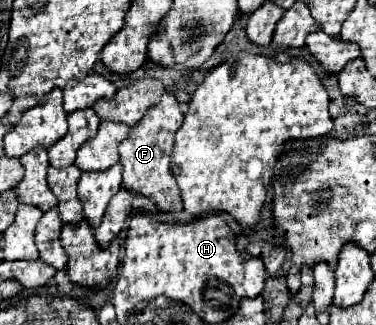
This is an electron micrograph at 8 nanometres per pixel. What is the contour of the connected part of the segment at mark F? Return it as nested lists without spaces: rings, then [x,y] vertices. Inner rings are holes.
[[[173,94],[161,98],[157,108],[151,108],[137,128],[131,128],[129,138],[119,146],[119,162],[123,166],[123,188],[129,192],[149,196],[161,212],[181,212],[183,202],[179,196],[179,188],[175,176],[171,174],[171,150],[175,144],[175,132],[183,124],[183,114],[179,110],[179,102]]]

